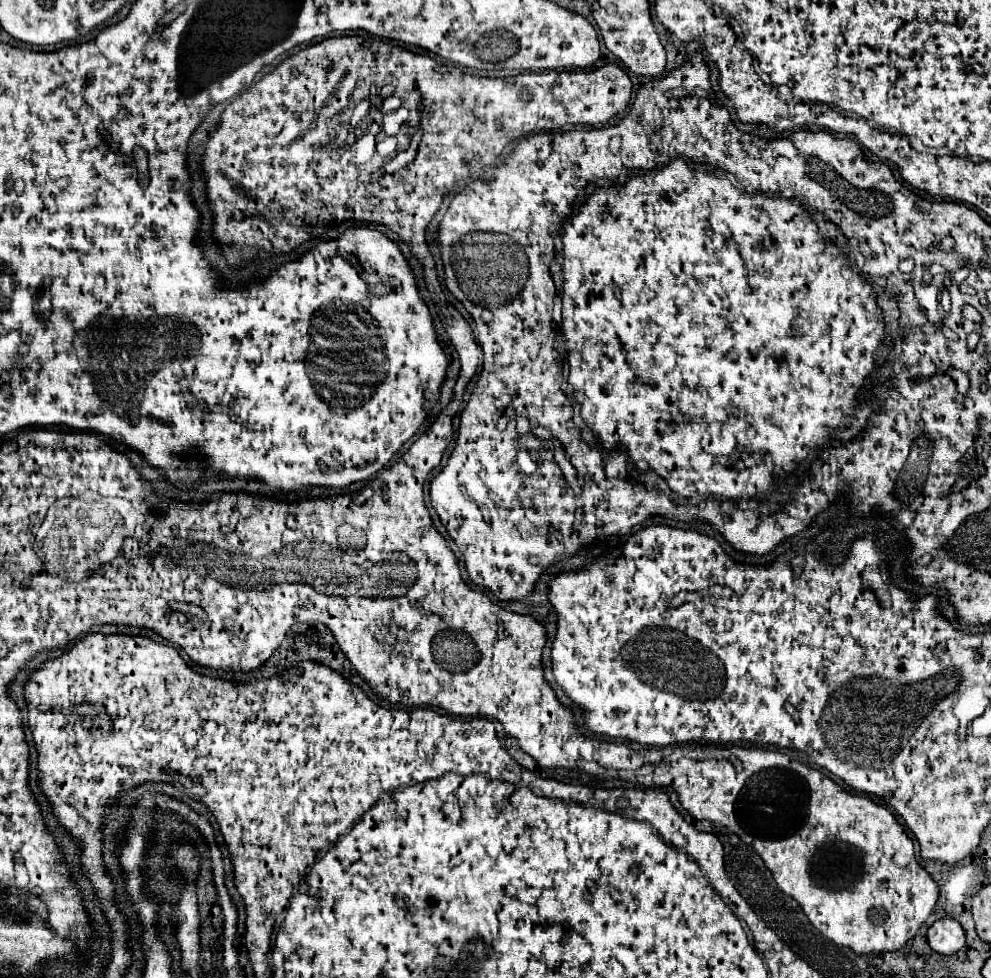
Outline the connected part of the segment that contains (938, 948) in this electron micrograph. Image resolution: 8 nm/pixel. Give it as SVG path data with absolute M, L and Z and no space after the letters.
M941 918L929 926L927 942L939 954L955 954L965 944L965 932L955 918Z

